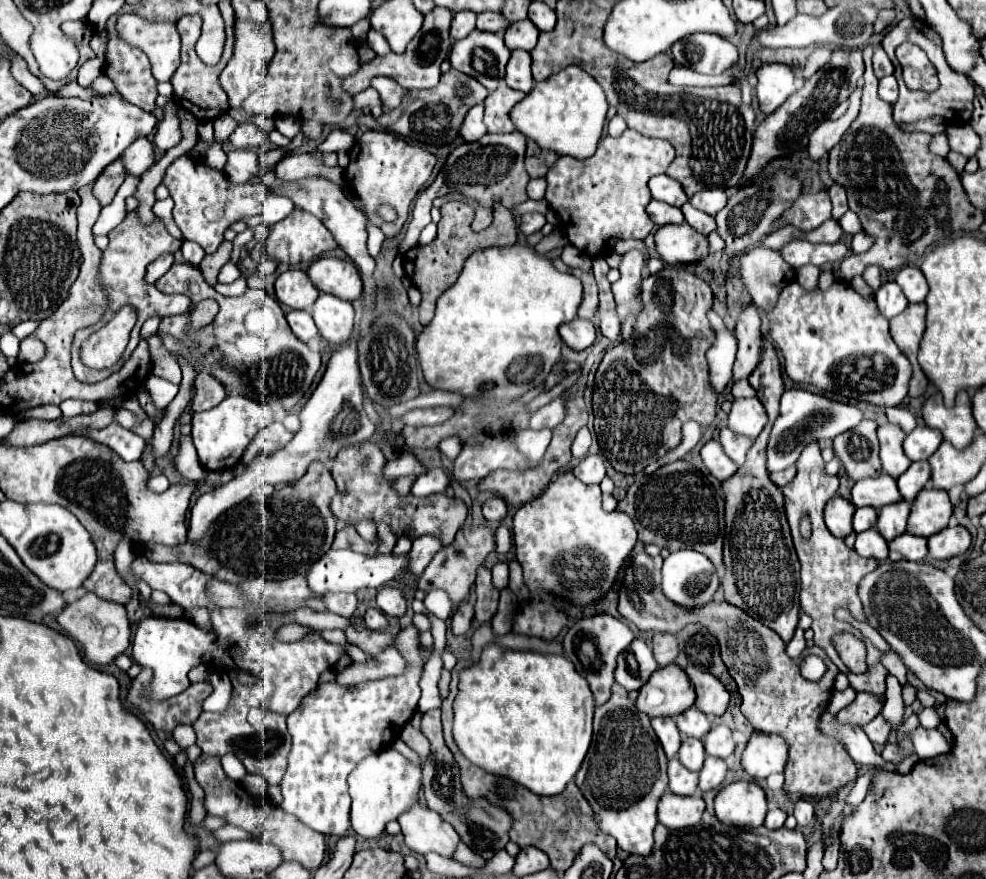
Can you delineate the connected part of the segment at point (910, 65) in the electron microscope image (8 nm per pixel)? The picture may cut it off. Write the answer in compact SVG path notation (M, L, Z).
M913 43L897 47L897 59L903 67L903 81L911 91L936 91L939 87L937 72L925 51Z

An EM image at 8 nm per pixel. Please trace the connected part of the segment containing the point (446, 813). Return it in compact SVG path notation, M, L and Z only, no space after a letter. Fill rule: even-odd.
M429 711L421 719L421 731L431 743L431 755L423 763L423 793L427 799L427 807L435 813L439 813L445 821L453 825L453 829L459 833L461 841L469 845L475 853L483 855L485 859L491 859L499 849L503 849L509 841L509 829L511 829L511 815L503 811L501 807L495 807L487 803L487 799L471 799L465 795L459 779L459 765L453 759L453 753L443 741L443 729L441 729L441 711Z

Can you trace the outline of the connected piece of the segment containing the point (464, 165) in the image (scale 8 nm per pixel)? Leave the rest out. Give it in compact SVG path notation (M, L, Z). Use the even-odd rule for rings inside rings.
M519 131L513 133L487 133L483 135L479 141L473 143L463 143L459 147L455 147L449 157L445 167L439 171L439 175L435 177L435 181L417 197L415 205L413 205L413 213L411 213L411 223L407 227L405 239L399 243L399 253L409 251L411 247L417 245L419 241L419 233L421 229L431 223L431 203L435 197L443 197L447 193L461 193L463 197L473 199L477 205L493 209L493 205L499 201L503 207L513 207L517 203L523 203L527 199L525 187L529 183L529 175L525 171L523 159L525 159L525 143L527 137Z

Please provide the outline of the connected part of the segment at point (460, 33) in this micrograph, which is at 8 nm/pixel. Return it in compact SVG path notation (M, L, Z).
M473 11L455 13L455 17L451 21L451 37L453 39L467 37L475 29L475 19L477 19L477 13L473 13Z

